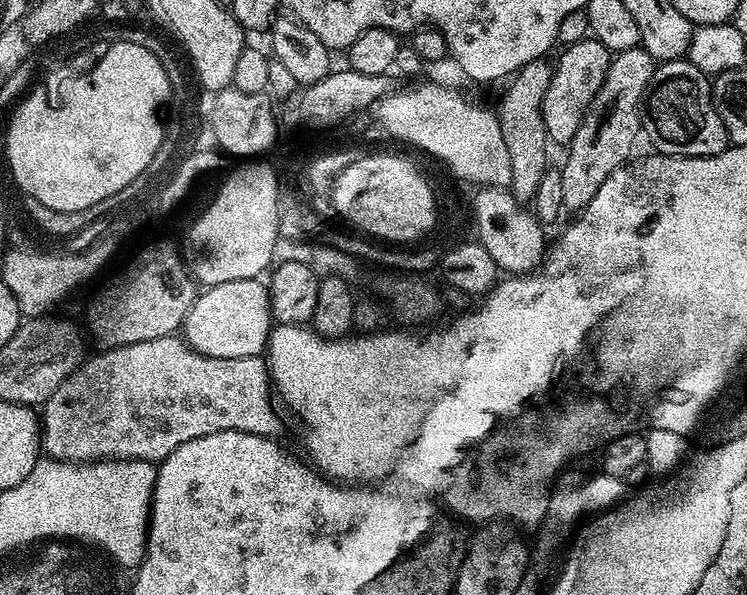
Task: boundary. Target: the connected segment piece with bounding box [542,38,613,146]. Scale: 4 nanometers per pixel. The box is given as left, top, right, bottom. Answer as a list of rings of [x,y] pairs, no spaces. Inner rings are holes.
[[[591,38],[567,45],[563,51],[560,61],[555,61],[552,70],[542,115],[549,141],[553,145],[567,146],[574,134],[578,134],[578,126],[582,126],[582,118],[590,102],[594,102],[594,94],[598,94],[602,82],[606,82],[606,70],[610,70],[613,53],[602,46],[602,42]]]

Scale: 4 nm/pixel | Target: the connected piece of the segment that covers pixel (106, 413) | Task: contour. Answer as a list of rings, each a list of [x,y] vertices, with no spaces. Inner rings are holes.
[[[179,335],[150,338],[150,342],[134,342],[130,346],[118,346],[97,351],[97,356],[89,355],[75,372],[71,372],[65,380],[50,394],[50,398],[42,406],[40,421],[40,442],[45,457],[53,460],[66,460],[69,464],[86,464],[93,460],[164,460],[182,442],[190,442],[190,438],[202,438],[202,434],[218,434],[222,430],[238,430],[246,434],[279,437],[284,424],[276,413],[272,377],[268,374],[268,361],[263,355],[246,358],[210,358],[206,354],[198,354],[190,345],[184,343]]]

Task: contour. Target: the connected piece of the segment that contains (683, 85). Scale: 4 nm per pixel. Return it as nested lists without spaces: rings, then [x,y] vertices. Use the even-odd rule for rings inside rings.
[[[687,58],[657,63],[644,91],[642,132],[646,140],[648,136],[649,142],[656,147],[653,149],[666,156],[717,156],[730,146],[728,131],[712,101],[712,80]]]

